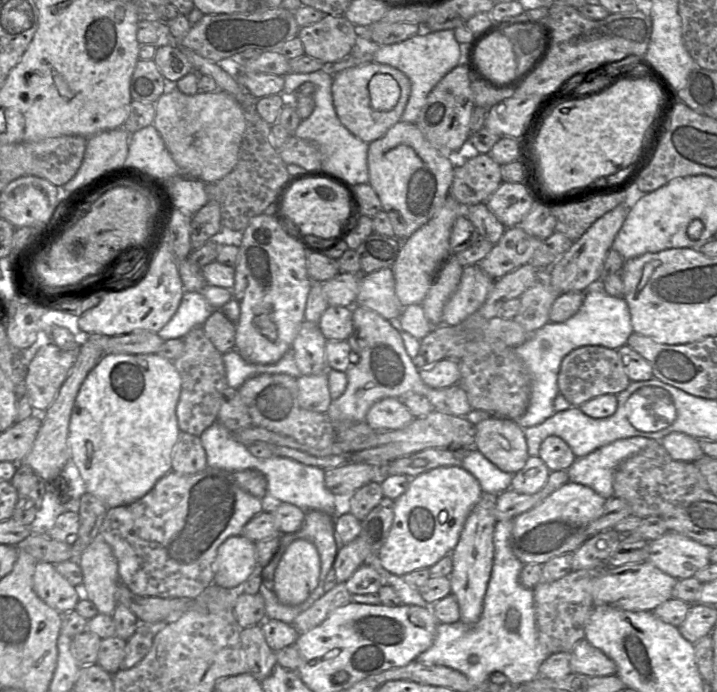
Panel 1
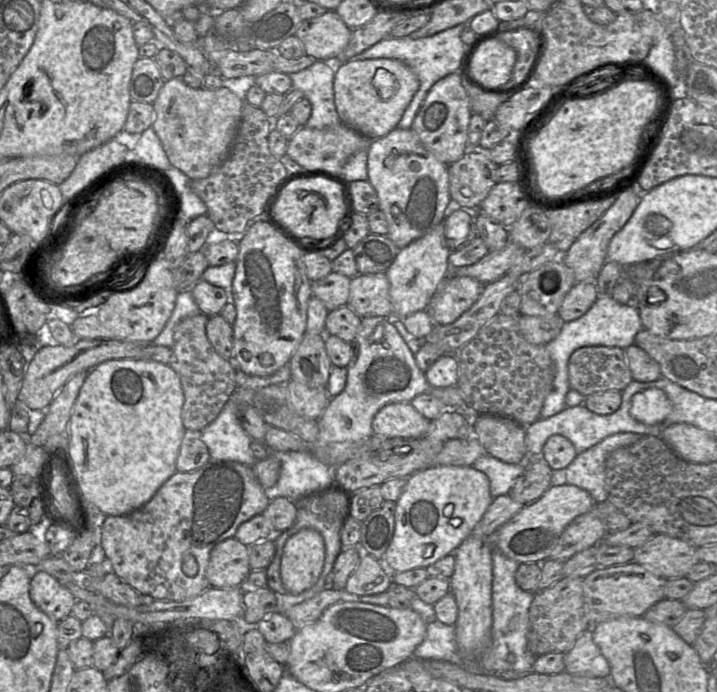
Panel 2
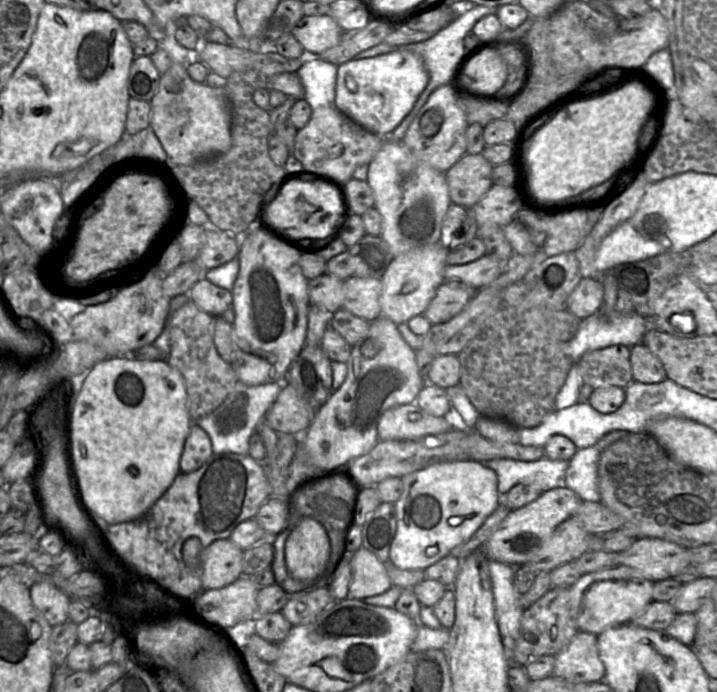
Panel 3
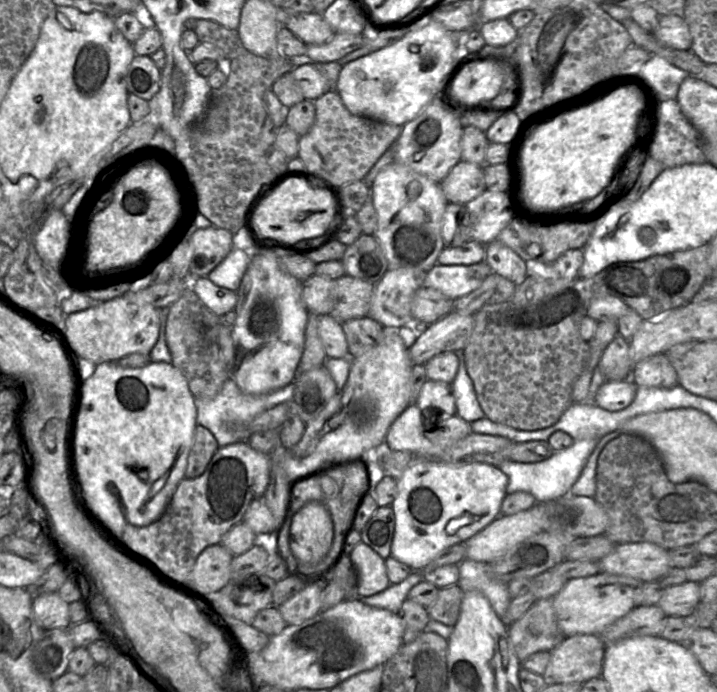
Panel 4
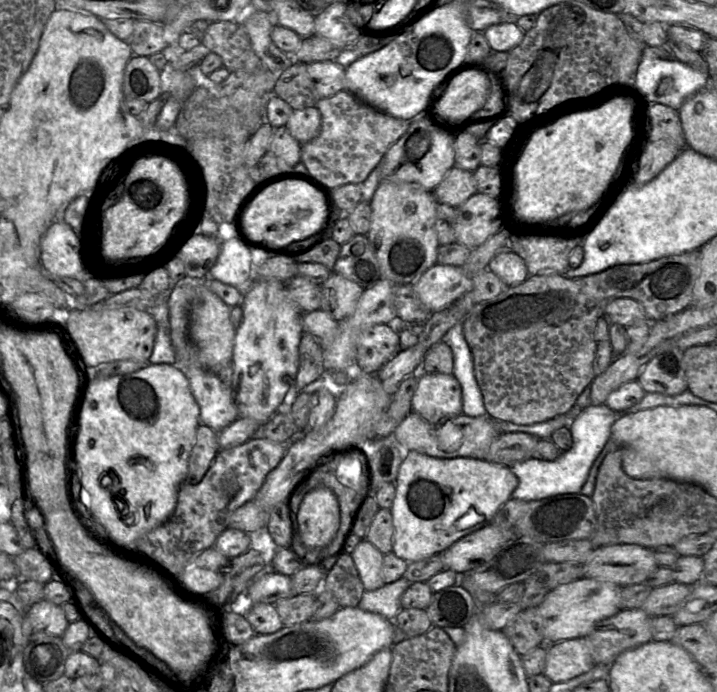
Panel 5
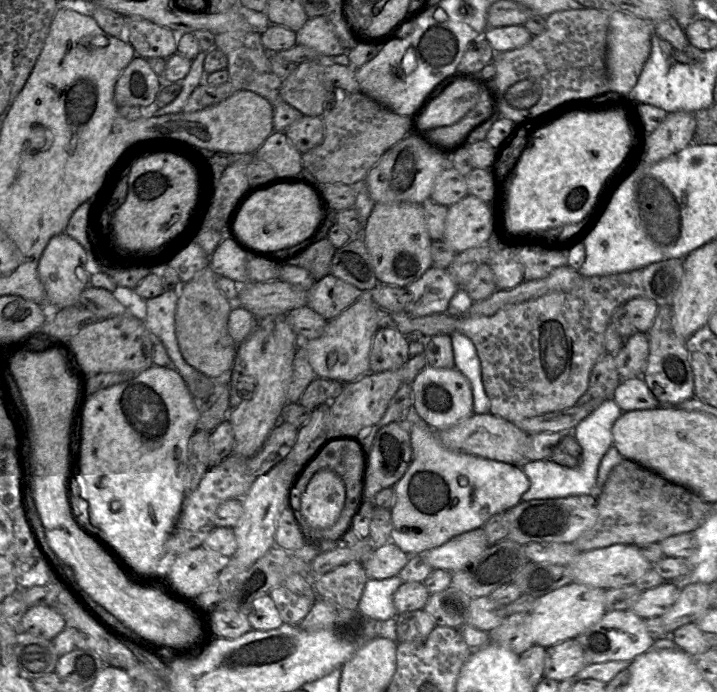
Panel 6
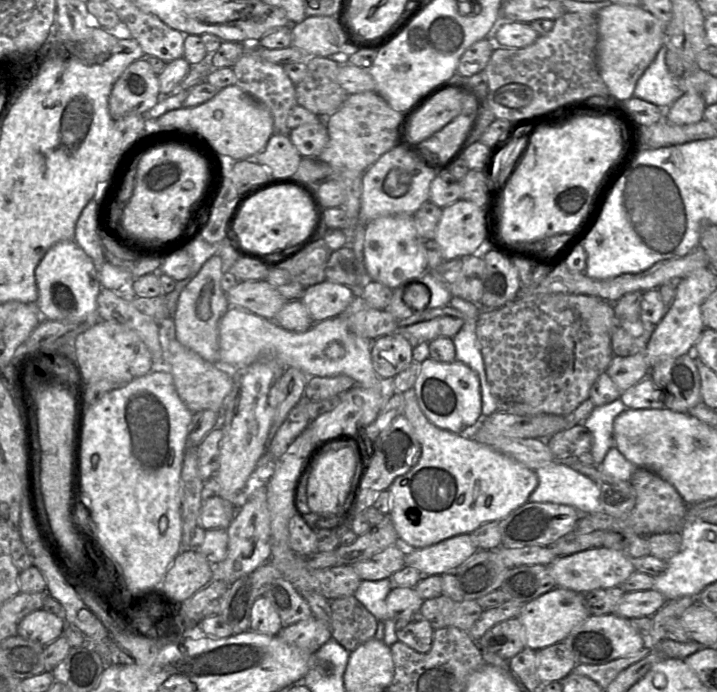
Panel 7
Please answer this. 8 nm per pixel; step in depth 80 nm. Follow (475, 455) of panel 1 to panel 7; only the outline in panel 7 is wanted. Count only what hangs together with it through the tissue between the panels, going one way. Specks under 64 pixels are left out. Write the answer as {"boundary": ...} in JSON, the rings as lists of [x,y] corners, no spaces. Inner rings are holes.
{"boundary":[[[620,400],[595,407],[591,415],[582,423],[587,433],[591,435],[591,450],[594,462],[600,466],[607,452],[614,447],[613,423],[617,416],[623,413],[627,407]],[[554,462],[536,471],[538,485],[529,502],[549,502],[575,507],[582,514],[602,512],[600,489],[587,476]]]}

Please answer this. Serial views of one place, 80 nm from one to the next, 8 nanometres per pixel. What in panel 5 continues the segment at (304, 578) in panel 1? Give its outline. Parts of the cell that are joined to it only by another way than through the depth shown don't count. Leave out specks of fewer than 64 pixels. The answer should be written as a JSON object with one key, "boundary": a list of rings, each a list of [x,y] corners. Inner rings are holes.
{"boundary":[[[318,487],[302,499],[296,513],[299,537],[308,550],[325,548],[335,536],[340,522],[337,497],[326,487]]]}

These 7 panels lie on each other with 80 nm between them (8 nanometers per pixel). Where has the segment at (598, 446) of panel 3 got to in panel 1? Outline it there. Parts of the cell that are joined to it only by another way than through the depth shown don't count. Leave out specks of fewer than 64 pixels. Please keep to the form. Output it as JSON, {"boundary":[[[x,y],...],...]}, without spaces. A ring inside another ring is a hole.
{"boundary":[[[635,436],[616,440],[590,454],[576,458],[566,470],[569,482],[593,489],[606,500],[613,494],[613,479],[618,466],[656,440]]]}

